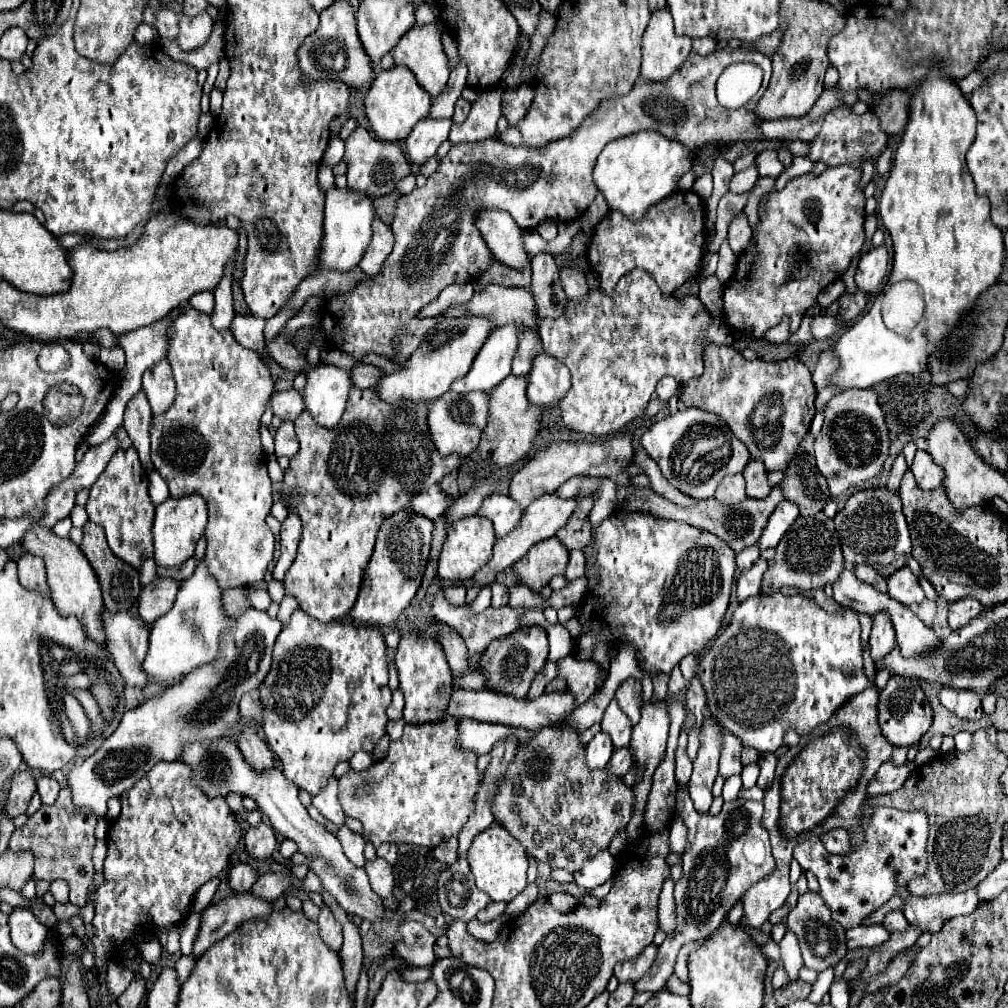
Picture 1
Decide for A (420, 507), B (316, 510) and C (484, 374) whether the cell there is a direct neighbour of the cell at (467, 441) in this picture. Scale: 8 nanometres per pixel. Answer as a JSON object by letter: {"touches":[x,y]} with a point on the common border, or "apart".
{"A":"apart","B":{"touches":[434,443]},"C":{"touches":[468,392]}}

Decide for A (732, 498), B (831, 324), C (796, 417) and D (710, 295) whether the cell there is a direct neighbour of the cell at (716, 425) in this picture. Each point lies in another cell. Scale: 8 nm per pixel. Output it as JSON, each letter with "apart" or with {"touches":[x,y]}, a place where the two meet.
{"A":{"touches":[722,479]},"B":"apart","C":{"touches":[726,424]},"D":"apart"}

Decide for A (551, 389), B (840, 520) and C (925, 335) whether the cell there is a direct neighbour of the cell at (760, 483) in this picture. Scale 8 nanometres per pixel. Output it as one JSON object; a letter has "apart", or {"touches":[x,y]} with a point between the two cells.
{"A":"apart","B":"apart","C":"apart"}

